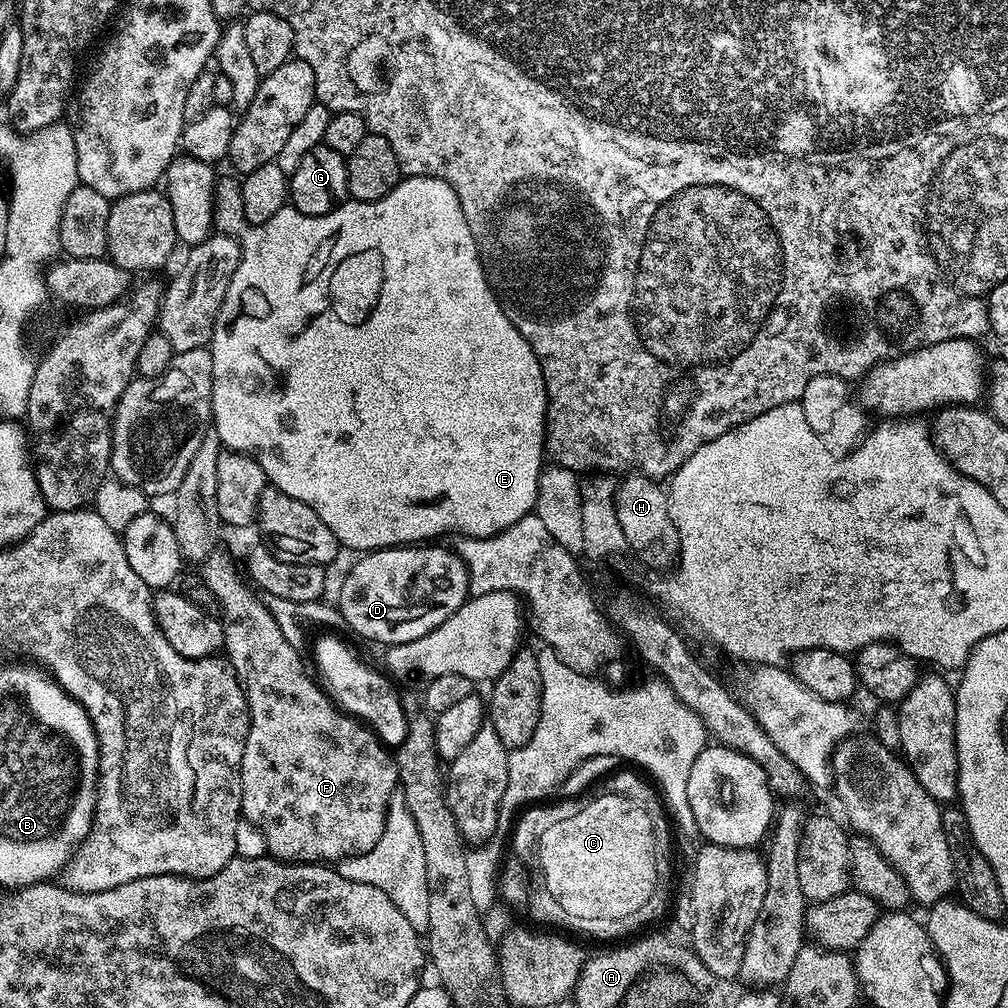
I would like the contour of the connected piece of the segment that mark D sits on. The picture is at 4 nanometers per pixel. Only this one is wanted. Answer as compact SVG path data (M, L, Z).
M397 546L363 553L340 584L338 607L349 629L383 646L430 634L469 599L468 572L451 547Z

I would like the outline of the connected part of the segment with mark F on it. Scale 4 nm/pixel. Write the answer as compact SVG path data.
M216 550L203 562L204 584L224 607L224 647L226 659L244 688L250 723L240 763L243 819L249 820L264 835L267 851L285 862L336 862L373 848L382 838L388 801L398 788L396 757L360 720L333 703L311 675L304 673L304 660L266 610L259 595L240 581L236 564Z

